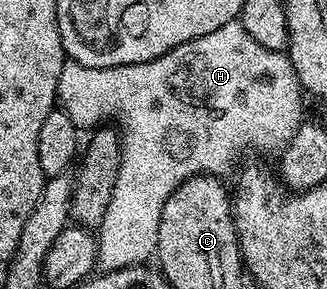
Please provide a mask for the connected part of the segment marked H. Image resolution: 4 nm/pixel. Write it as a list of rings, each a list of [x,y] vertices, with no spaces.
[[[239,23],[224,25],[208,33],[205,37],[199,37],[188,45],[180,45],[179,48],[172,49],[169,53],[164,53],[159,59],[148,61],[142,65],[124,65],[118,69],[88,69],[82,65],[66,64],[57,84],[57,101],[60,108],[81,131],[89,128],[89,130],[92,130],[94,127],[112,123],[119,130],[119,140],[121,142],[121,162],[119,163],[115,187],[111,195],[111,203],[107,203],[107,215],[103,215],[103,223],[95,233],[98,266],[105,271],[144,266],[144,261],[156,254],[157,236],[159,235],[159,223],[163,215],[163,207],[174,191],[181,188],[190,179],[193,179],[189,177],[195,176],[196,173],[205,172],[211,173],[210,175],[226,175],[225,173],[229,173],[233,169],[233,160],[236,157],[243,156],[248,149],[258,149],[261,153],[273,153],[275,151],[277,153],[283,150],[302,125],[301,97],[303,98],[303,90],[289,61],[280,52],[269,52],[257,45],[248,36],[242,24]]]

